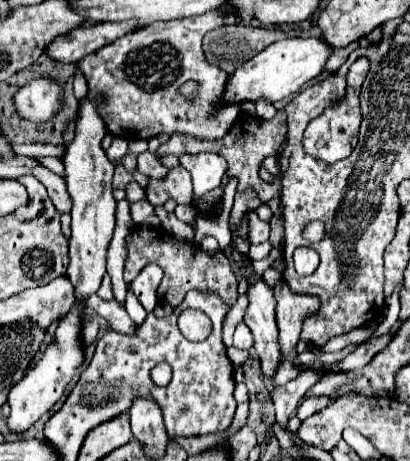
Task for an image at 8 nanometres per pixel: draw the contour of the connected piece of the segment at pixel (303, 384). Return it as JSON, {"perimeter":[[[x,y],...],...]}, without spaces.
{"perimeter":[[[314,368],[302,372],[298,378],[294,378],[292,382],[288,382],[286,386],[282,388],[274,388],[272,384],[268,384],[268,378],[264,378],[264,384],[272,396],[272,402],[274,402],[274,408],[276,408],[276,422],[280,428],[286,430],[288,426],[288,418],[290,414],[298,408],[298,402],[302,400],[304,392],[310,390],[316,382],[318,382],[318,374]]]}

